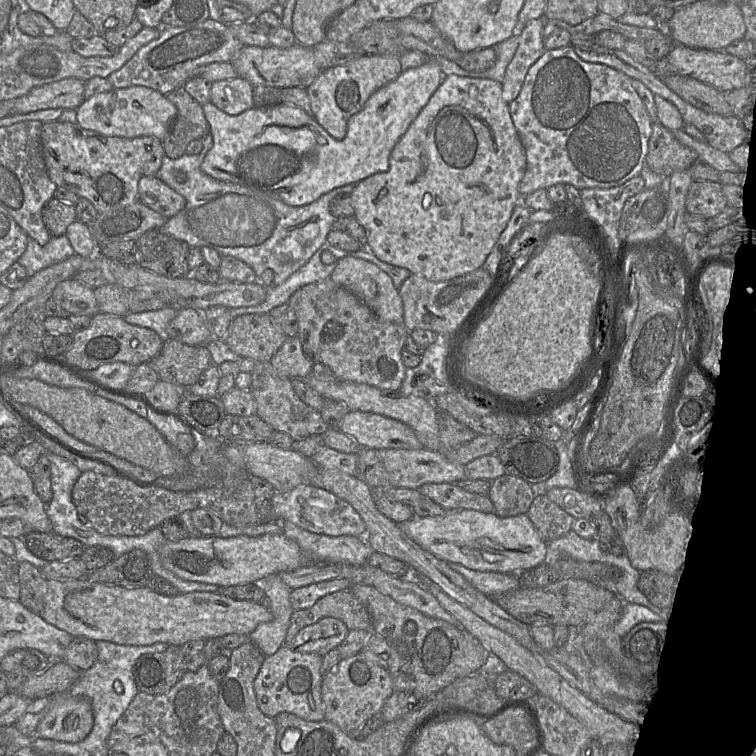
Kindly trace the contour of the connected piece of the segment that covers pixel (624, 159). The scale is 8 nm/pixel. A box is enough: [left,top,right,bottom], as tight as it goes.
[509,48,652,196]

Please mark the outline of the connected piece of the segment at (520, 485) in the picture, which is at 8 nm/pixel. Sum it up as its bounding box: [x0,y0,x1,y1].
[487,474,535,517]

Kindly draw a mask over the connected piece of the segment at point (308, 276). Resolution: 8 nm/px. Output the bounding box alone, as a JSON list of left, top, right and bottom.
[156,137,412,317]

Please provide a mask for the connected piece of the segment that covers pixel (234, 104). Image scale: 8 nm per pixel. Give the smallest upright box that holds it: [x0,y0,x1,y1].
[210,76,254,115]

